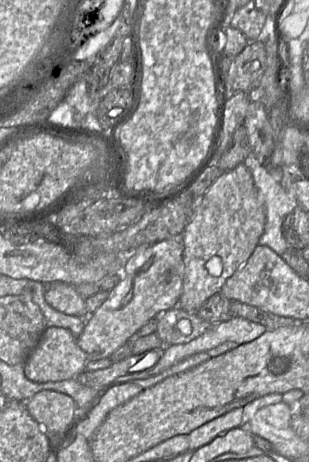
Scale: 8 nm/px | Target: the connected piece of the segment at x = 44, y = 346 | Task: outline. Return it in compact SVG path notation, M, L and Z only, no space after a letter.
M46 327L35 348L31 351L23 363L25 376L34 382L55 382L77 378L86 369L88 358L86 353L79 347L77 338L62 327Z

